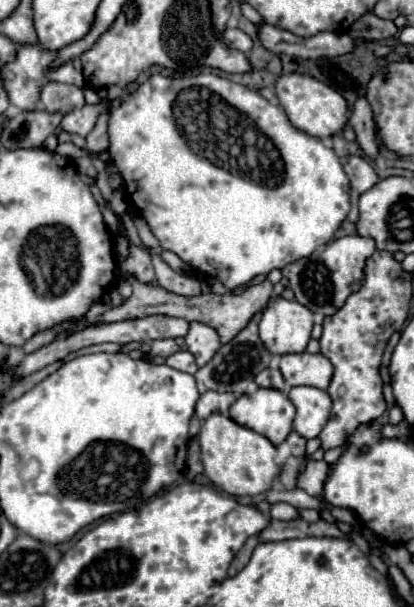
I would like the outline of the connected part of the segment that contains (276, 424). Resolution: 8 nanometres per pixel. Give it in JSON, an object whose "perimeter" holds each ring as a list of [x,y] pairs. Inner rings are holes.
{"perimeter":[[[259,388],[253,394],[241,396],[229,414],[237,424],[263,434],[279,446],[293,430],[295,408],[287,394],[273,388]]]}

